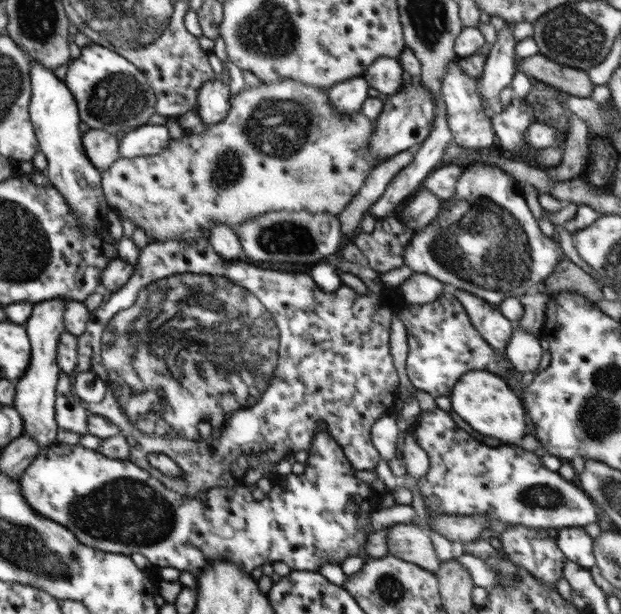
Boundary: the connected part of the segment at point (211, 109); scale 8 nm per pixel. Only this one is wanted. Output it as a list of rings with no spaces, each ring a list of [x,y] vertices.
[[[217,76],[213,80],[208,80],[200,88],[198,94],[197,113],[206,124],[221,122],[230,109],[230,86],[221,81]]]

